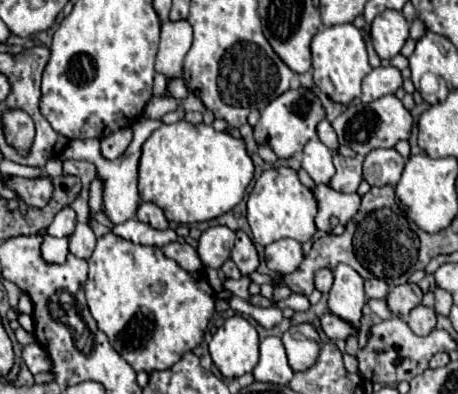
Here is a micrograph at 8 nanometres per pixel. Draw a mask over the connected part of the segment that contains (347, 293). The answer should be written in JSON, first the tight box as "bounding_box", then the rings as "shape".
{"bounding_box":[329,264,367,330],"shape":[[[347,264],[335,268],[335,282],[329,292],[329,310],[331,314],[347,320],[355,330],[361,330],[363,306],[367,298],[363,292],[363,278]]]}

